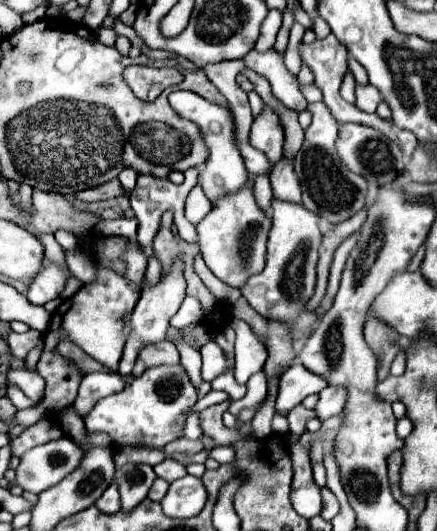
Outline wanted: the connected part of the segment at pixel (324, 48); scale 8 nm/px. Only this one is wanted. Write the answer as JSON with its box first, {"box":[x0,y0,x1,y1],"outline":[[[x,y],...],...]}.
{"box":[301,33,397,141],"outline":[[[333,33],[327,35],[325,39],[317,39],[317,41],[311,43],[311,45],[301,45],[301,59],[311,67],[313,75],[315,75],[315,85],[321,87],[321,91],[323,91],[323,101],[325,101],[325,105],[329,107],[331,115],[333,115],[339,123],[351,121],[351,123],[359,123],[359,125],[367,125],[367,127],[379,129],[383,135],[387,135],[387,137],[391,137],[393,141],[397,141],[397,137],[395,137],[395,133],[393,133],[393,123],[391,123],[391,121],[381,119],[379,115],[363,113],[363,111],[359,111],[355,105],[349,105],[347,101],[343,101],[343,99],[339,97],[339,85],[341,85],[341,79],[343,79],[343,75],[345,75],[345,71],[347,71],[347,55],[349,55],[349,53],[347,53],[345,45],[339,43]]]}

